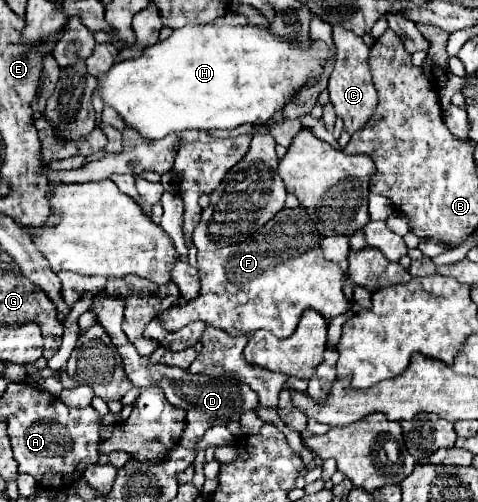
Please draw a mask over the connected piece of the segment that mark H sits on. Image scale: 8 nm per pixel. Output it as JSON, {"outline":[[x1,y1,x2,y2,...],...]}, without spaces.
{"outline":[[187,25,175,29,169,39,143,49,141,57,113,63,107,73,97,77,99,97,105,105,115,109,129,129,135,129,143,139,163,139,167,133,181,133,191,129,215,131,235,129,243,123,265,123,285,105,291,91,301,89,311,75,321,73,323,61,329,59,325,43,301,49,277,39,269,29,259,27,217,27,217,25]]}

